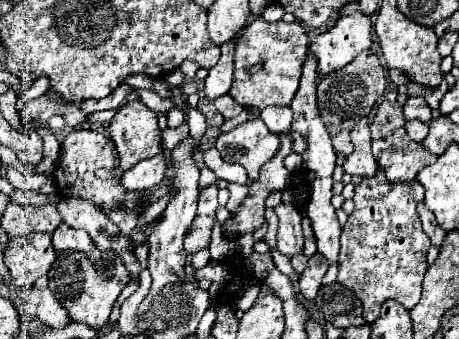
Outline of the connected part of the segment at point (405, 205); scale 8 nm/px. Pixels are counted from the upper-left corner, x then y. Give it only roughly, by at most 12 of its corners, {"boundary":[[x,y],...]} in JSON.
{"boundary":[[419,180],[355,186],[337,282],[375,322],[421,298],[429,238]]}

